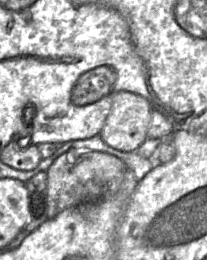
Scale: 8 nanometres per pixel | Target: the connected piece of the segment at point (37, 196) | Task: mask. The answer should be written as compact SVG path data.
M41 171L26 182L29 192L29 220L16 236L26 238L47 219L47 172Z

